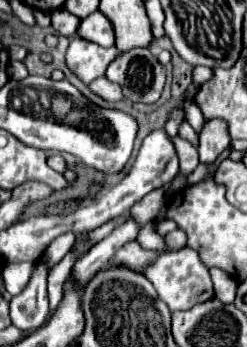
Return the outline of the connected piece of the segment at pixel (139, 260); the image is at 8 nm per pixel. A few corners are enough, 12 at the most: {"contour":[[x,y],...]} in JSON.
{"contour":[[136,240],[126,242],[112,264],[124,264],[130,270],[144,272],[144,266],[156,258]]}

